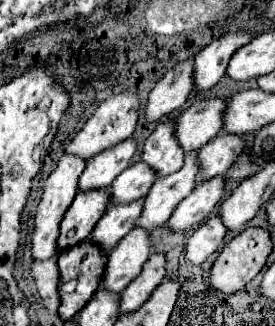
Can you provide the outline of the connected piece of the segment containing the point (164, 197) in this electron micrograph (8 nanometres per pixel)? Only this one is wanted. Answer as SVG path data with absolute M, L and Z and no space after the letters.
M190 151L184 157L184 167L168 177L156 179L156 183L150 189L150 195L146 195L144 211L136 225L152 231L166 223L180 203L180 199L188 197L196 187L196 177L200 173L200 161L198 151Z

